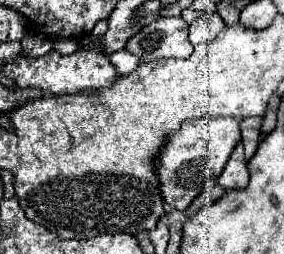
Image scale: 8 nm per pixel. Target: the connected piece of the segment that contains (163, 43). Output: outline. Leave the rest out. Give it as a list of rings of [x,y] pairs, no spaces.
[[[180,16],[160,18],[132,36],[126,44],[126,50],[140,62],[152,62],[160,58],[188,58],[192,54],[188,24]]]

